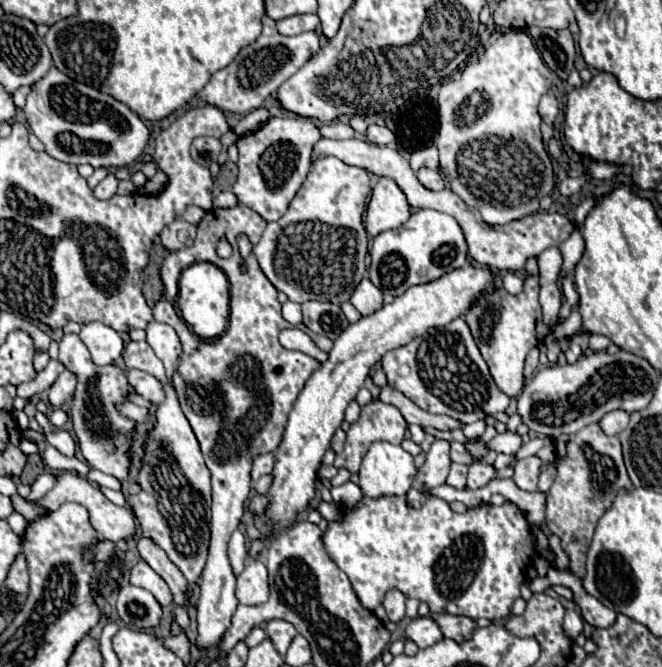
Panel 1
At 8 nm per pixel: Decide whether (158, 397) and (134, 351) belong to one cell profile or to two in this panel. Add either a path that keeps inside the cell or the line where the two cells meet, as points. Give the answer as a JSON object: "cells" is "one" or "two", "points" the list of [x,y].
{"cells":"two","points":[[128,370],[137,369],[142,370],[143,372],[151,373],[153,376],[155,376],[155,378],[158,378],[160,381],[162,381],[165,387]]}

